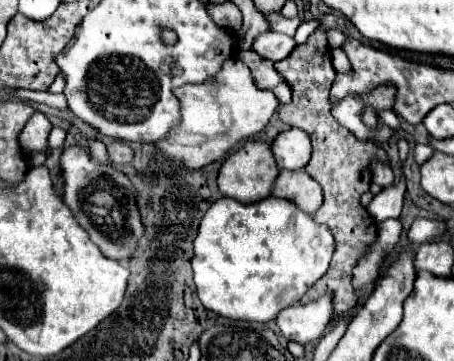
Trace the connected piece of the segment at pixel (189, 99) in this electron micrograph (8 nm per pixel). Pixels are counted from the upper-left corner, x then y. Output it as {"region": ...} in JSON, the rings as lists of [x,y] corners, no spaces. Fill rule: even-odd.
{"region":[[[228,60],[214,84],[208,82],[178,88],[178,100],[182,104],[182,120],[174,132],[170,132],[170,136],[160,140],[156,146],[162,150],[160,160],[164,164],[174,162],[190,168],[202,168],[214,160],[220,160],[236,142],[258,134],[278,108],[276,96],[256,88],[250,70],[240,60]]]}

